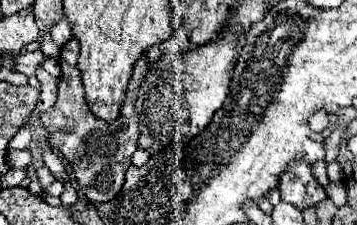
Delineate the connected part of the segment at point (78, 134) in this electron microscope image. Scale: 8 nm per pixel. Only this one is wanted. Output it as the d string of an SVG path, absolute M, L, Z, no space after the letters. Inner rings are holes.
M69 40L59 54L59 66L61 66L61 76L59 76L59 96L57 102L41 114L41 126L45 128L45 138L51 146L55 146L71 164L77 184L81 192L91 200L93 204L101 204L117 196L121 190L121 184L125 180L125 172L131 166L131 156L137 150L137 140L139 140L139 114L135 108L137 100L137 90L147 74L147 60L141 56L135 64L135 72L129 80L127 88L127 98L121 110L121 116L113 124L105 124L103 120L97 120L91 112L89 106L85 104L85 90L81 84L81 72L77 68L77 52L79 44L75 40Z

